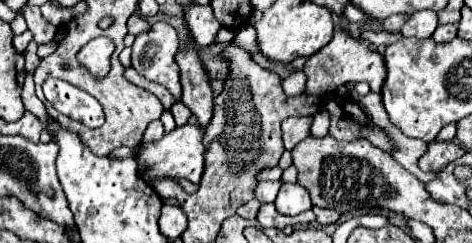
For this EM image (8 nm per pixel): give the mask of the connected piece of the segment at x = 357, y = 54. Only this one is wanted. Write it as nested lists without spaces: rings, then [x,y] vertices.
[[[336,32],[326,48],[322,48],[320,52],[316,52],[314,56],[310,56],[306,60],[304,74],[308,76],[304,94],[322,96],[322,94],[326,94],[326,90],[332,88],[332,92],[334,92],[340,84],[346,84],[346,82],[354,82],[354,84],[356,82],[368,82],[370,90],[380,94],[382,82],[386,78],[386,62],[384,62],[380,52],[370,50],[368,46],[360,44],[358,40],[354,40],[346,32]]]

